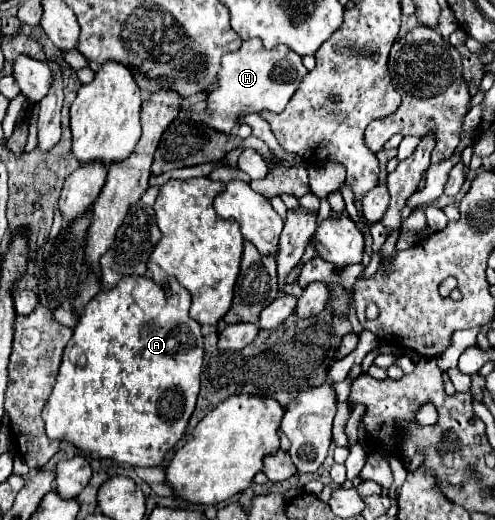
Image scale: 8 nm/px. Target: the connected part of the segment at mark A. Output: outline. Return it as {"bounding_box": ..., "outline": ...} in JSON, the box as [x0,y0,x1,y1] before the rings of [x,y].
{"bounding_box":[43,276,203,466],"outline":[[[129,276],[123,278],[113,290],[101,290],[81,312],[77,326],[73,328],[73,338],[69,340],[69,344],[65,346],[63,352],[63,362],[57,374],[57,382],[53,386],[53,392],[43,408],[43,422],[45,422],[45,432],[49,440],[65,440],[69,444],[73,444],[75,448],[81,448],[85,452],[93,452],[99,454],[99,458],[111,458],[123,464],[131,464],[131,466],[157,466],[163,462],[167,450],[175,448],[181,442],[181,436],[187,428],[189,416],[195,408],[195,400],[199,396],[199,388],[201,388],[201,368],[203,368],[203,336],[201,336],[201,326],[191,320],[189,316],[189,306],[191,306],[191,294],[179,286],[175,280],[171,282],[171,296],[165,296],[163,288],[159,284],[155,284],[151,278],[147,276]]]}

